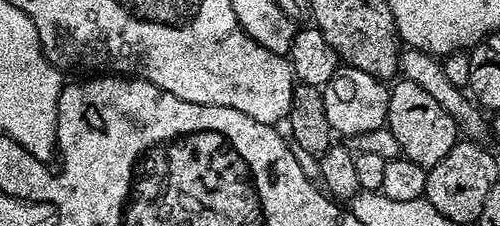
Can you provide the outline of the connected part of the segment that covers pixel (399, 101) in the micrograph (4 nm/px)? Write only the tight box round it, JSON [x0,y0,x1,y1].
[386,78,460,170]

